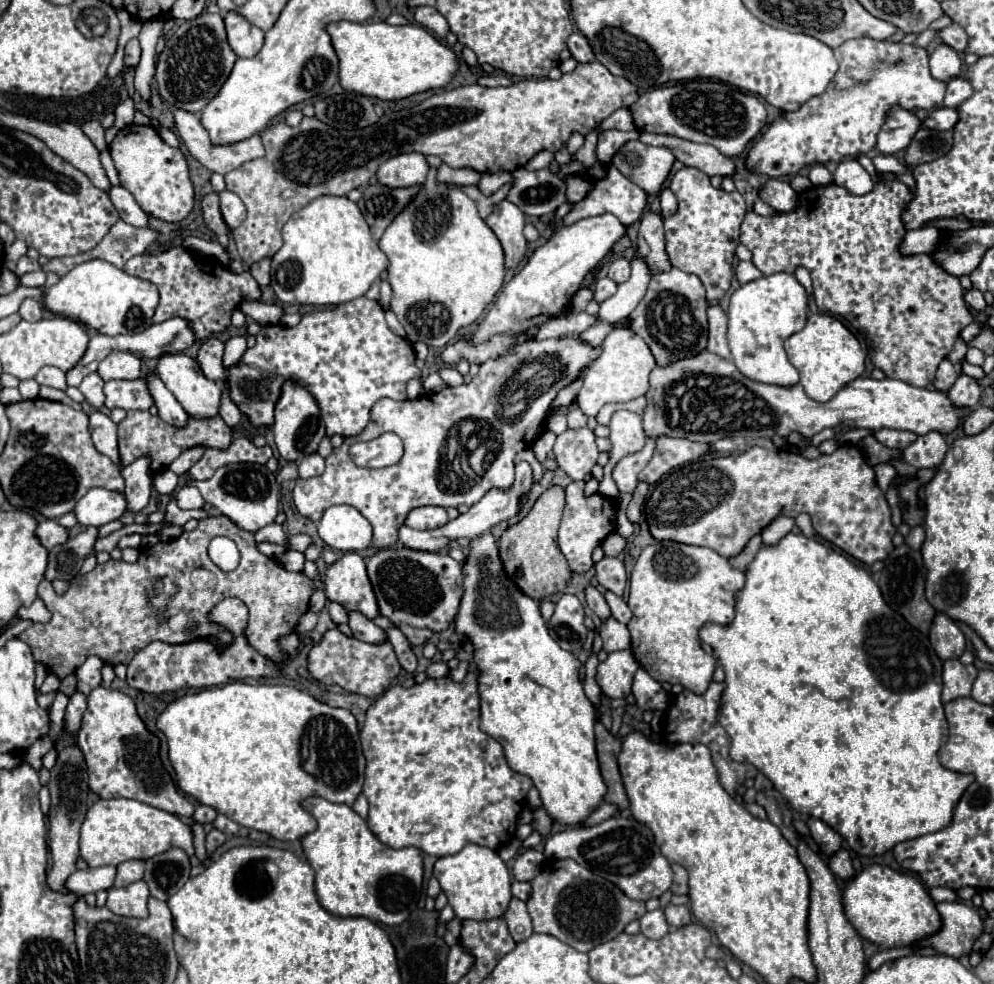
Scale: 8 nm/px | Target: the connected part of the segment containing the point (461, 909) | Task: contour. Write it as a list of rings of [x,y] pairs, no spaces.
[[[467,844],[461,852],[439,858],[435,862],[433,874],[447,894],[457,918],[481,922],[505,916],[505,910],[511,902],[511,875],[497,852],[479,844]]]

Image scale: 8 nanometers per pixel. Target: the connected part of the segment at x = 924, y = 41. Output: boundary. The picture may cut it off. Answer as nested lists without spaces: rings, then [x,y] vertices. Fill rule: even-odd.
[[[947,16],[935,20],[925,32],[921,32],[921,34],[917,36],[917,40],[913,42],[913,46],[921,46],[921,48],[925,48],[925,46],[935,38],[935,32],[937,32],[939,28],[943,28],[943,26],[949,26],[949,24],[951,24],[951,18],[947,18]]]

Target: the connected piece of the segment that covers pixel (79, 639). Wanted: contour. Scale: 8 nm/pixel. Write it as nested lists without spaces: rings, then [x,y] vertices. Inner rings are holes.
[[[225,516],[201,518],[195,530],[183,532],[175,540],[157,542],[151,548],[143,548],[139,560],[133,564],[123,560],[109,560],[105,564],[97,564],[87,574],[75,576],[63,596],[57,596],[51,590],[51,584],[43,580],[39,584],[37,596],[45,602],[53,616],[47,624],[33,624],[17,638],[31,646],[35,662],[43,664],[47,672],[53,672],[59,680],[63,680],[77,666],[81,666],[87,656],[93,654],[111,666],[129,664],[135,652],[151,642],[151,632],[157,632],[155,628],[171,632],[165,620],[177,612],[187,612],[191,622],[187,624],[187,632],[171,632],[175,634],[171,640],[189,642],[193,638],[205,636],[217,640],[219,646],[225,646],[231,642],[231,636],[219,626],[207,626],[207,608],[213,608],[223,598],[235,596],[249,608],[249,624],[245,630],[249,644],[263,656],[281,662],[285,660],[285,654],[279,650],[277,638],[295,632],[299,616],[309,608],[311,594],[311,580],[303,572],[287,572],[279,562],[261,554],[253,534],[237,528]],[[215,536],[227,536],[237,544],[241,562],[233,572],[223,572],[211,562],[207,546]],[[151,604],[159,610],[161,618],[157,618],[157,610]]]

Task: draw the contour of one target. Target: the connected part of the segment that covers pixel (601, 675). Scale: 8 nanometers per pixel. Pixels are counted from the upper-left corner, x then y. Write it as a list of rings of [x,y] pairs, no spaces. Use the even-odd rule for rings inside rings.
[[[631,650],[611,652],[605,662],[597,668],[597,682],[605,696],[609,698],[627,698],[631,692],[633,674],[637,672],[639,662],[633,658]]]

